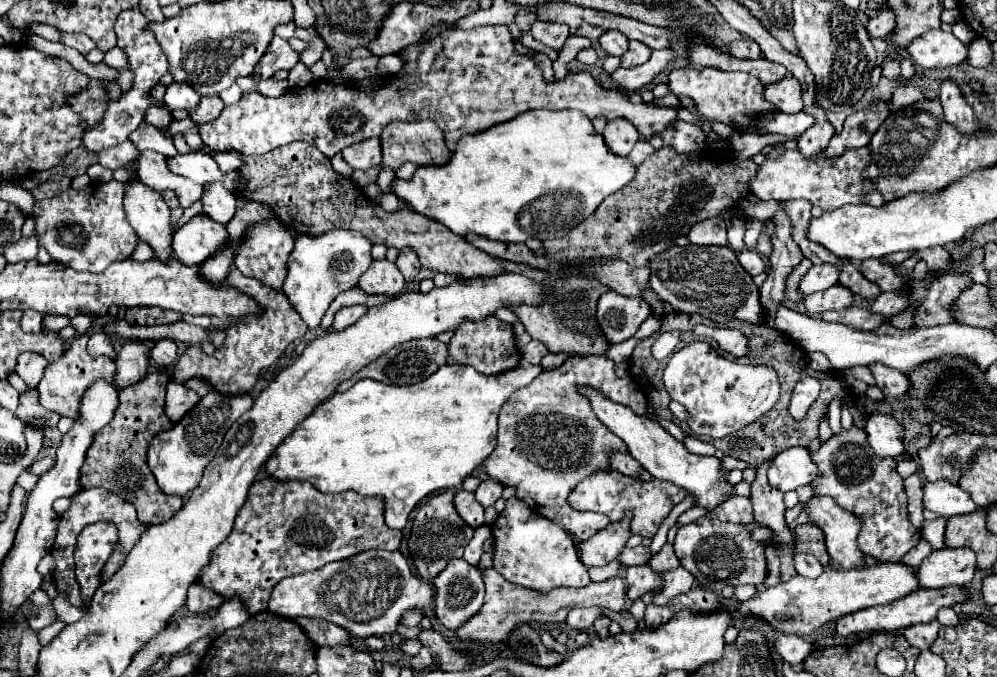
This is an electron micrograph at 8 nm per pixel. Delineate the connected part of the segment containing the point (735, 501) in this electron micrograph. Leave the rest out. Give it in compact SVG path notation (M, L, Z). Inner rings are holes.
M733 497L721 503L713 519L703 517L699 523L683 525L675 537L675 555L679 557L681 565L695 577L699 587L721 591L727 585L753 585L759 587L765 583L769 571L767 571L767 559L765 559L765 547L751 539L751 533L747 525L755 523L753 519L753 507L749 497ZM731 507L743 507L743 523L731 521L733 517L725 513L725 509Z

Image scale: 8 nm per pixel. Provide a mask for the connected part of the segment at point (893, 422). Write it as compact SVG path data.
M873 413L865 423L867 439L879 457L897 457L905 451L903 425L887 413Z

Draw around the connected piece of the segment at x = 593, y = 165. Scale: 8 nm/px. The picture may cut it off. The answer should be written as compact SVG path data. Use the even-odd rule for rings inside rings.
M529 111L515 119L521 121L497 123L481 133L463 135L447 165L421 165L409 181L395 177L391 181L391 193L409 203L411 211L445 225L459 237L475 233L491 241L525 243L527 239L547 241L565 235L569 227L587 219L607 195L619 191L635 177L631 161L613 155L605 147L603 135L593 129L581 111ZM567 197L577 197L579 201L575 217L559 215L561 203Z

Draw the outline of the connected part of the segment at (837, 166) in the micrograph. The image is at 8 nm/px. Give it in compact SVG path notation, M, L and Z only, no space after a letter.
M869 147L845 151L837 159L825 159L821 155L815 161L801 157L799 151L783 151L777 157L767 159L759 165L757 175L749 181L749 191L761 201L787 201L787 199L807 199L813 205L819 205L823 211L833 211L845 203L861 203L861 195L875 185L863 179L863 169L869 165L871 151Z

